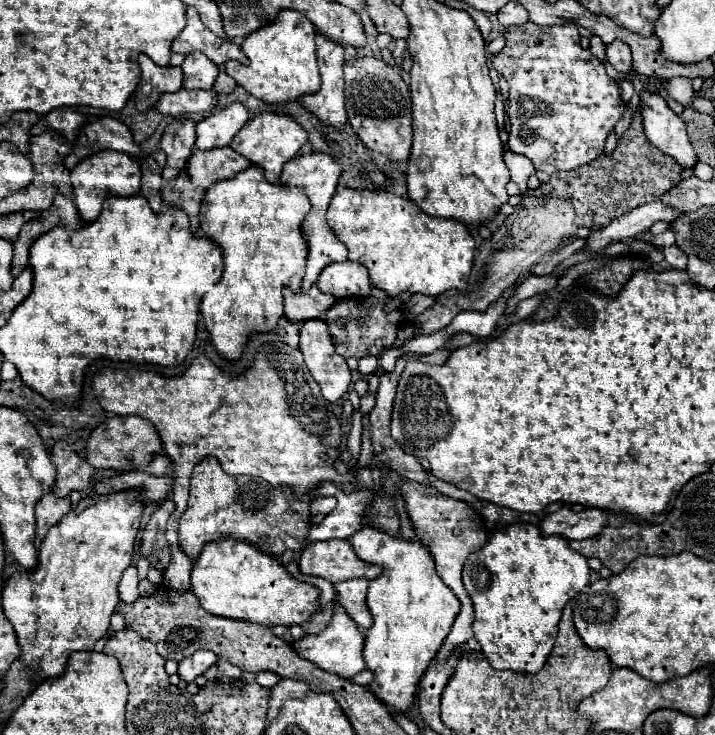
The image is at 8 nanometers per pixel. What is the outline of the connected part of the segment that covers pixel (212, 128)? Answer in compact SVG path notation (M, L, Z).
M235 100L233 104L225 106L221 112L215 112L197 124L197 142L199 150L217 148L231 144L233 136L245 126L249 120L249 110L245 104Z

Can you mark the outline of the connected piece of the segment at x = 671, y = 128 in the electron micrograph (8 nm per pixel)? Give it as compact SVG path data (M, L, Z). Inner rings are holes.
M641 90L639 98L641 98L639 110L643 116L643 128L649 142L657 146L661 152L673 156L683 168L693 168L697 156L691 148L687 128L681 116L677 116L667 106L667 102L655 92Z

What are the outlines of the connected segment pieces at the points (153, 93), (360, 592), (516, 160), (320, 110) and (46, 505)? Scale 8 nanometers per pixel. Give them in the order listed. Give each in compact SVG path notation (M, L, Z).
M139 54L141 82L135 90L135 104L139 110L145 110L157 102L165 92L177 92L183 82L183 72L179 66L157 66L145 54Z
M355 578L355 580L345 580L335 584L335 600L343 604L343 608L349 612L349 616L363 628L369 630L373 624L373 616L367 608L367 586L369 580L365 578Z
M509 148L503 152L503 160L511 172L511 180L519 184L521 192L527 188L527 180L531 174L535 174L535 166L533 162L523 156L523 154L515 154L515 152L509 152Z
M317 32L317 62L321 72L321 88L315 94L303 96L303 106L309 108L319 120L335 128L347 122L343 98L343 52L345 48Z
M53 490L45 492L43 498L39 500L37 508L35 508L35 514L37 514L37 540L41 542L47 536L49 528L53 524L57 524L69 510L71 510L69 498L59 498L59 496L55 496Z

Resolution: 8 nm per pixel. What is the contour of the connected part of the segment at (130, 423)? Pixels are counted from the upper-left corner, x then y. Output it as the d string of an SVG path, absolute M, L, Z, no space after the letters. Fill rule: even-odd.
M113 416L97 426L87 438L87 462L95 468L111 468L117 472L135 470L151 460L153 454L161 452L161 438L153 424L141 416Z

